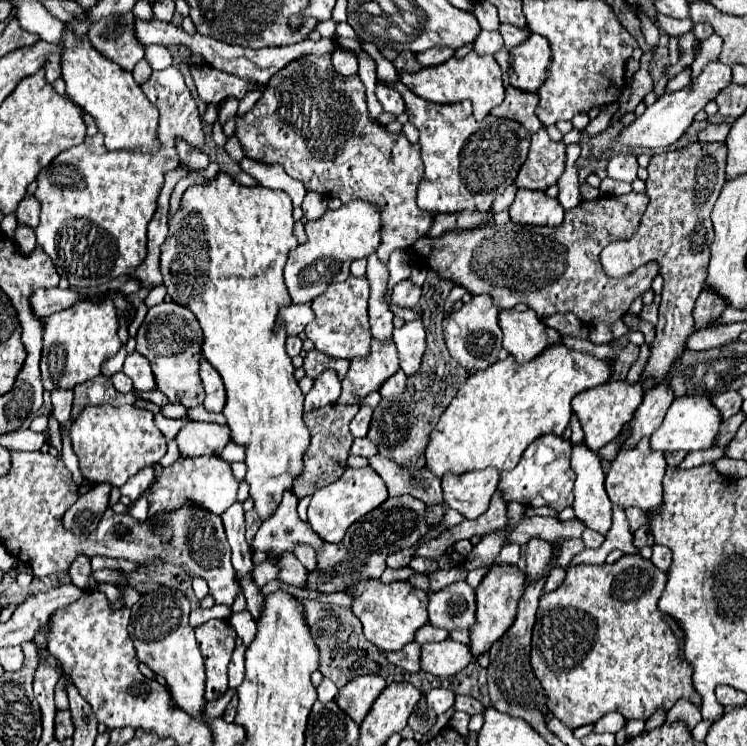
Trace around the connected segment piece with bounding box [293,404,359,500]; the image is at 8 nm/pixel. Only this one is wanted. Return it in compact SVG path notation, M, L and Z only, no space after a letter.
M333 404L333 406L323 406L313 412L303 414L303 422L311 430L311 444L303 454L303 472L293 482L293 494L297 496L297 500L311 496L315 490L329 486L329 484L337 482L337 478L341 478L341 474L347 468L349 450L353 444L353 436L349 432L349 422L353 420L357 410L359 410L357 404L353 404L353 406Z

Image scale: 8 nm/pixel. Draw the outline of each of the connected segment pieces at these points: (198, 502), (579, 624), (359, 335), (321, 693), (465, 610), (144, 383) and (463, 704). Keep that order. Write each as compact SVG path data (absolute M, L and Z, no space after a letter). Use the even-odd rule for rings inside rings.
M205 455L195 458L180 457L173 466L165 468L157 482L149 490L149 520L151 526L157 522L157 514L173 514L175 510L183 508L185 504L191 504L195 508L203 508L211 514L223 514L227 506L231 506L237 498L237 486L239 482L231 474L231 466L220 456Z
M633 554L615 564L573 566L557 590L541 596L531 668L545 690L549 710L567 728L595 724L607 712L645 720L655 708L671 708L679 698L701 706L691 682L693 670L681 652L683 632L657 608L665 582L665 572Z
M349 276L341 284L331 284L321 296L313 300L315 320L307 324L307 338L315 344L315 348L331 358L355 358L367 356L371 346L371 328L367 316L367 300L369 300L369 282L367 278Z
M323 678L323 682L317 686L317 700L321 704L327 704L327 702L335 700L337 694L339 694L339 690L337 690L337 686L329 678Z
M455 582L435 594L429 592L429 622L437 628L471 628L475 622L475 590Z
M139 352L127 354L123 362L123 374L127 374L133 380L133 386L137 390L155 390L153 388L153 374L147 358L143 358Z
M457 696L453 708L455 708L455 710L463 710L463 712L467 712L469 716L473 716L473 714L483 714L483 710L485 710L483 704L481 704L479 700L471 698L471 696Z

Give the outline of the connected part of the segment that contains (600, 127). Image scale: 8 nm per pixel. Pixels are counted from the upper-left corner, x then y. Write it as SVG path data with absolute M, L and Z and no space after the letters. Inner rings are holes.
M615 104L615 106L605 106L605 108L601 110L601 114L599 114L595 120L591 120L591 122L589 122L589 126L585 128L587 136L597 136L599 132L603 132L603 130L607 128L607 124L609 124L611 116L615 114L615 110L617 110L617 104Z

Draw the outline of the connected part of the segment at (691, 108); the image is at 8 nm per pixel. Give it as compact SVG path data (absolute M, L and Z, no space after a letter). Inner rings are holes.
M719 60L715 62L709 62L703 72L697 76L695 82L691 82L689 86L677 90L677 92L669 92L669 94L663 94L653 106L649 106L641 116L637 116L633 120L633 124L629 124L619 136L617 136L617 142L619 144L627 144L627 146L639 146L639 148L667 148L671 146L673 142L677 142L685 132L687 128L691 126L693 118L697 112L701 112L705 108L707 102L715 100L715 96L727 88L731 84L731 68L721 64Z

